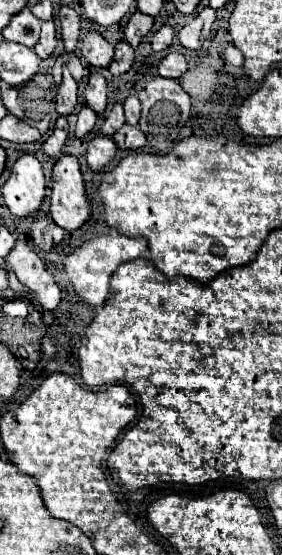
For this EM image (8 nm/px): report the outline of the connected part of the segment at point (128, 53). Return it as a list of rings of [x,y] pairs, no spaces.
[[[120,41],[120,43],[116,45],[114,61],[112,61],[112,65],[110,65],[108,69],[110,69],[110,73],[112,73],[114,77],[118,77],[118,75],[126,73],[126,71],[132,67],[132,61],[134,61],[134,49],[130,47],[130,43]]]

